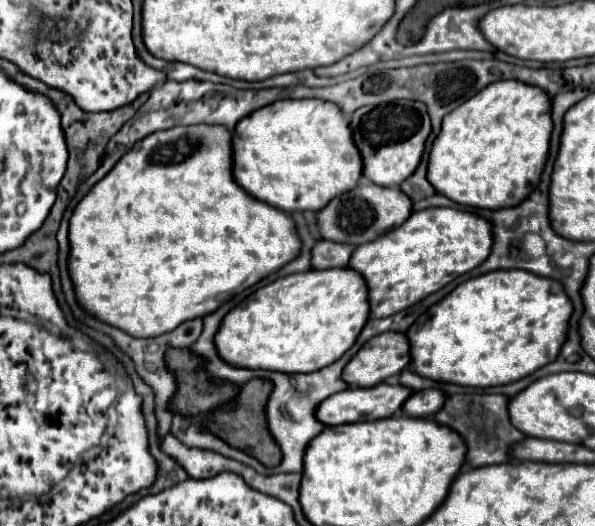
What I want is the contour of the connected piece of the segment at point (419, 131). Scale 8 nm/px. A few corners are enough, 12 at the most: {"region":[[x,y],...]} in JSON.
{"region":[[422,102],[350,118],[364,176],[400,186],[432,132]]}

